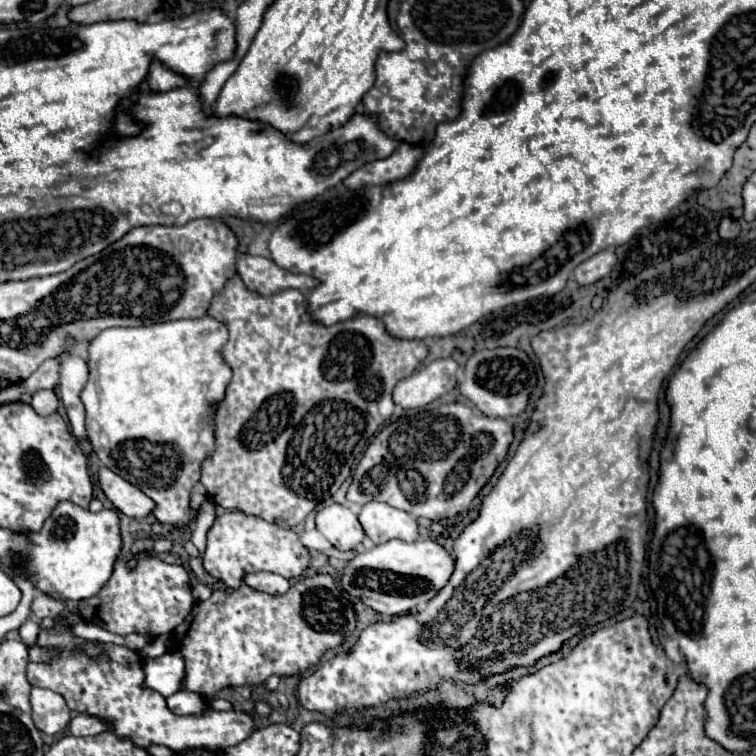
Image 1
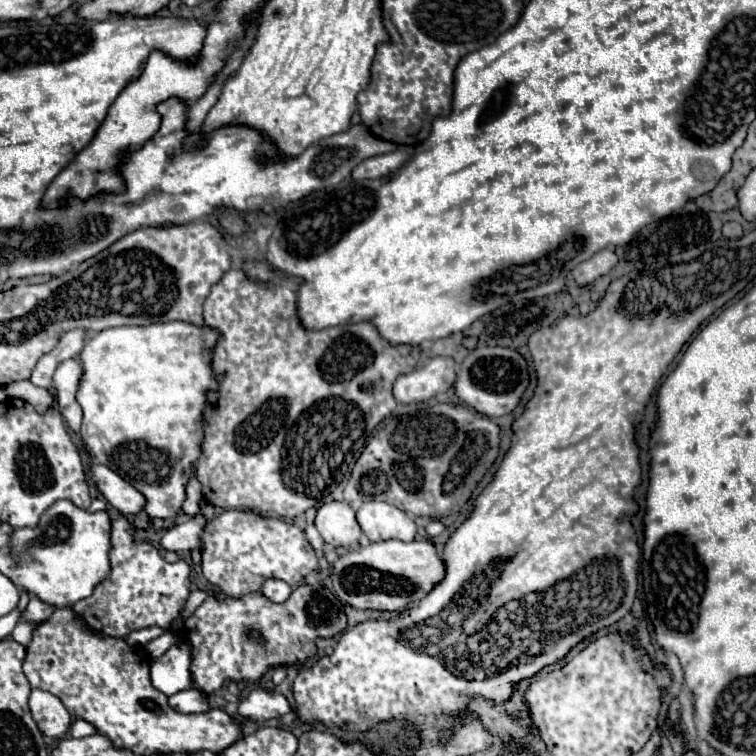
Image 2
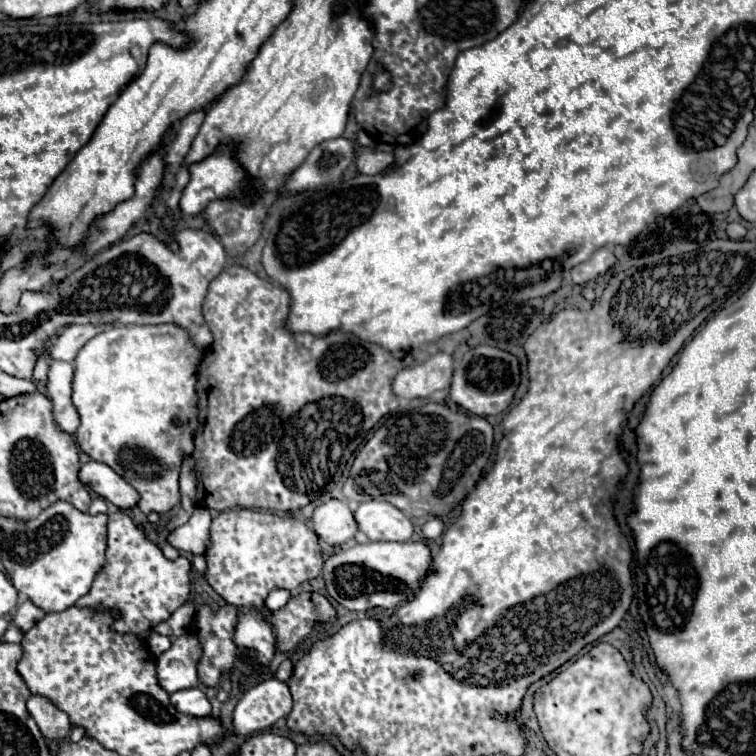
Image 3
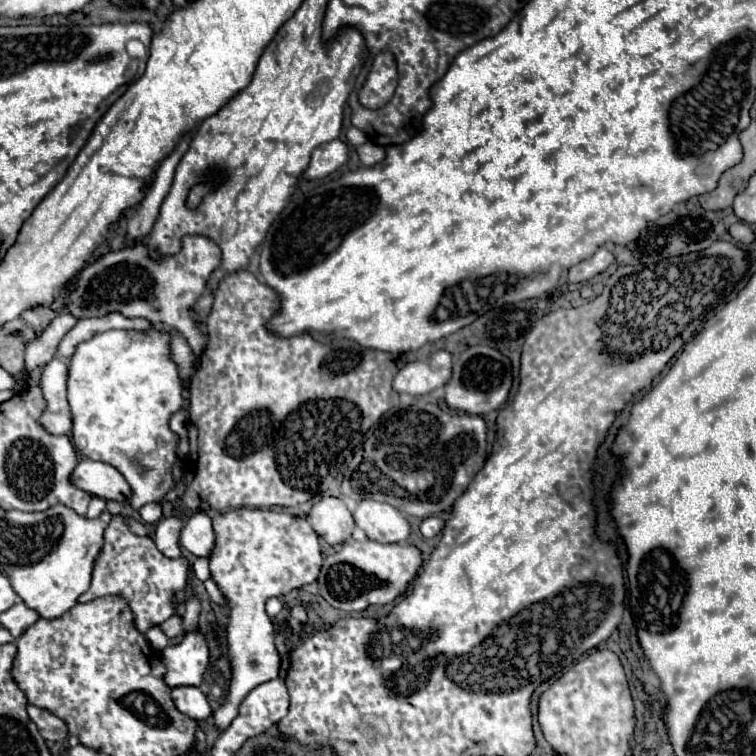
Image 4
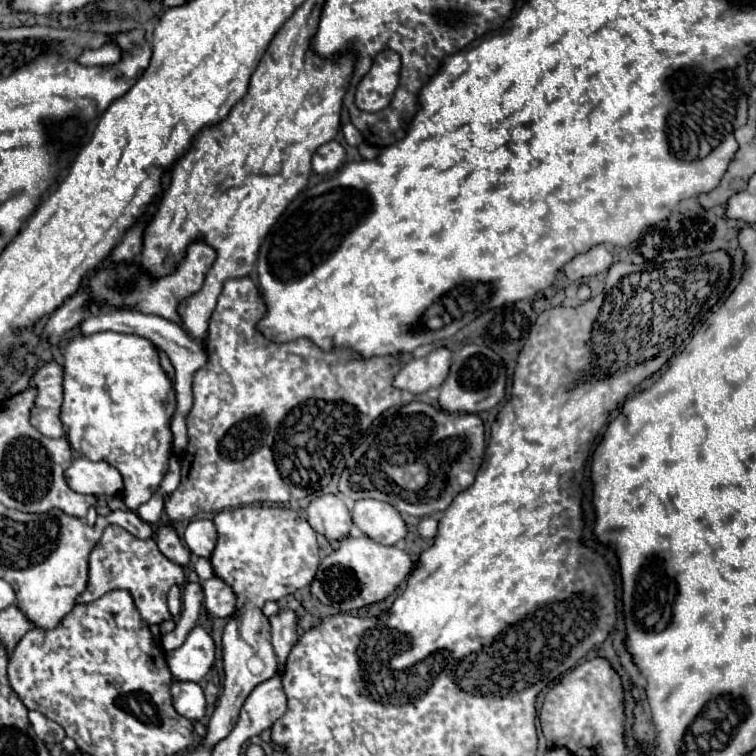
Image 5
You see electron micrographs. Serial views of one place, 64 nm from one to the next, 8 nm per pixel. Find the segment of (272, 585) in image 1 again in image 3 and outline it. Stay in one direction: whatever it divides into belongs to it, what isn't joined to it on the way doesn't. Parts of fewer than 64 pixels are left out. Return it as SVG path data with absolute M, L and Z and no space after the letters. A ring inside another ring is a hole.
M272 590L270 592L270 610L272 612L280 610L288 600L290 600L290 592L288 590Z

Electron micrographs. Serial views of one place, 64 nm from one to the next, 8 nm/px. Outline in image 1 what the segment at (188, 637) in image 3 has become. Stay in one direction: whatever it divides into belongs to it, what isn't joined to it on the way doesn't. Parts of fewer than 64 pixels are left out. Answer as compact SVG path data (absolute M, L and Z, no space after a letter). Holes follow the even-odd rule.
M178 650L166 652L160 658L146 660L144 664L146 682L144 686L160 692L162 696L170 696L182 688L184 682L184 658Z

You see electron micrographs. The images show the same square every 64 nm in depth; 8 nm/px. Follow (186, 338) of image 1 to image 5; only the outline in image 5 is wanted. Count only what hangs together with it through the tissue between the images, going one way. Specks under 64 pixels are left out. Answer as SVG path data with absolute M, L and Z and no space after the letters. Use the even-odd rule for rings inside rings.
M98 332L98 334L76 334L64 346L64 400L60 420L66 428L70 446L88 460L106 460L124 478L122 500L130 510L136 510L142 502L138 494L144 488L158 488L164 474L168 472L168 458L172 452L172 432L168 420L176 410L176 392L160 366L154 344L136 334L120 332Z

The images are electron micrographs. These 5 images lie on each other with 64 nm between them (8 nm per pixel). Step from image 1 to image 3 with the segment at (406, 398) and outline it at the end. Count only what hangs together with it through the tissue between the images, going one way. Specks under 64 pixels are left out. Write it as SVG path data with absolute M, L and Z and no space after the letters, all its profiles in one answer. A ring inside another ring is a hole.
M438 352L426 362L408 366L396 374L392 390L398 398L426 398L436 390L450 388L452 356Z

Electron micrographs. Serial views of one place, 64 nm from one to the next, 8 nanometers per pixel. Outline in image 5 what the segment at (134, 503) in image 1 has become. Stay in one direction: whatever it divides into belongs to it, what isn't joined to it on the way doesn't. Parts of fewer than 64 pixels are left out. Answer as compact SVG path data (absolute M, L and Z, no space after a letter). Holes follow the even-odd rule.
M74 458L64 476L66 484L78 494L120 496L124 488L120 472L108 462L90 462L86 458Z

